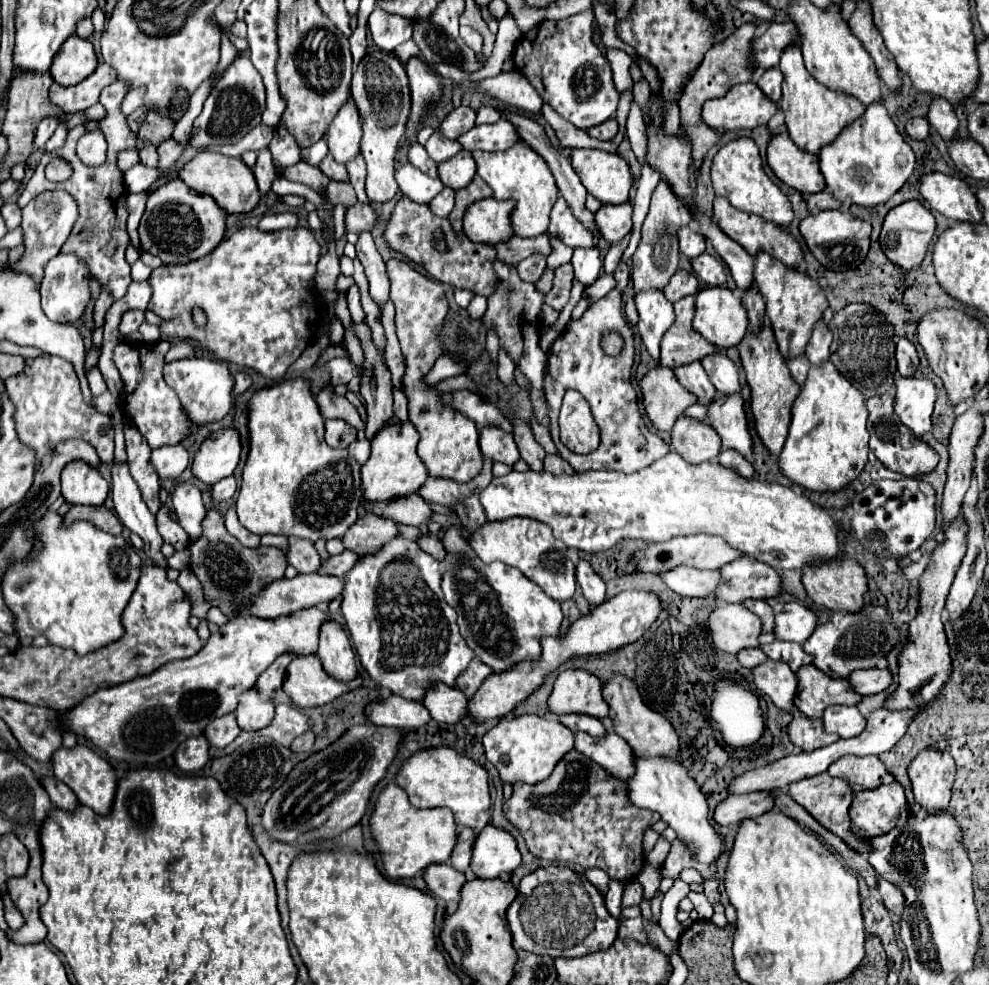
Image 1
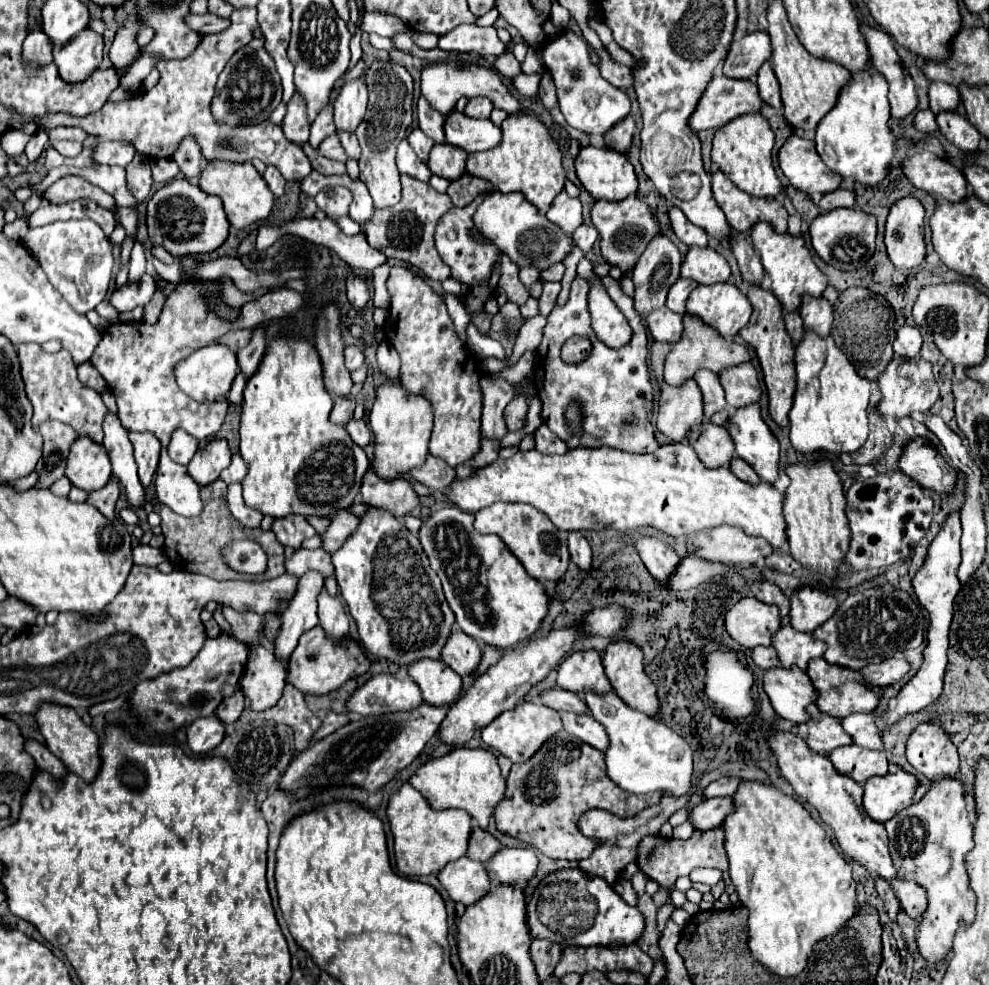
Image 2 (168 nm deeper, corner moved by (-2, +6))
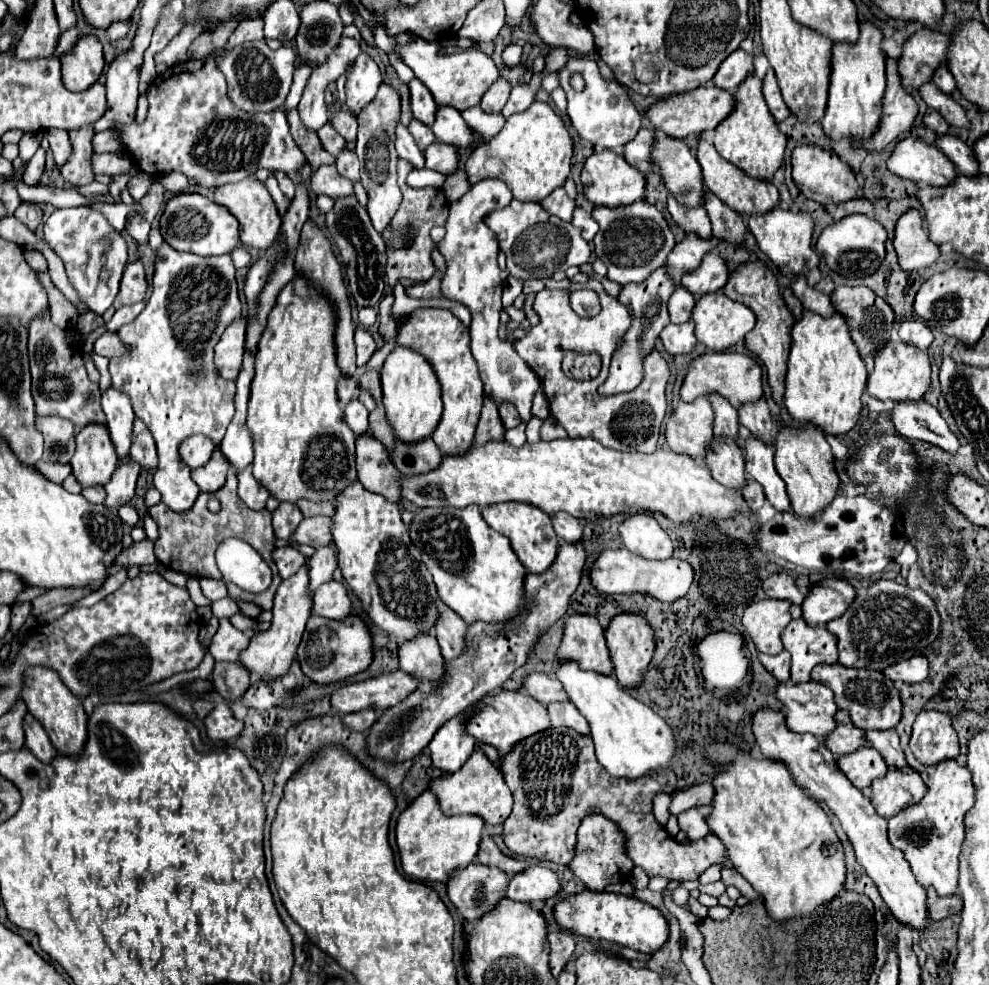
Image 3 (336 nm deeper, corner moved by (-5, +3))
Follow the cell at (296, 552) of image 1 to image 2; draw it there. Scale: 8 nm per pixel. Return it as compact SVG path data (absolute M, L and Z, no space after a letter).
M288 515L286 519L274 519L272 531L274 531L274 535L278 537L278 541L284 547L292 547L294 551L302 549L304 539L316 535L314 527L306 519L298 517L298 515L292 515L292 517Z

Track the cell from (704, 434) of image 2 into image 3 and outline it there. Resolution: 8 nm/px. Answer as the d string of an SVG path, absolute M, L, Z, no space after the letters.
M721 438L713 440L705 462L711 476L719 484L741 493L743 486L747 484L745 460L743 460L743 450L735 442L721 442Z

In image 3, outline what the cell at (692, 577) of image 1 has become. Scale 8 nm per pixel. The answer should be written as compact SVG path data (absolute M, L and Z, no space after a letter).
M645 512L625 518L619 526L625 548L649 560L665 560L673 554L673 544L659 522Z

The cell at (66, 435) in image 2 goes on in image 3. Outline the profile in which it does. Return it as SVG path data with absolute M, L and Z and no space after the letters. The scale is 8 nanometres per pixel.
M37 416L35 426L45 438L43 460L67 464L75 452L73 422L59 416Z

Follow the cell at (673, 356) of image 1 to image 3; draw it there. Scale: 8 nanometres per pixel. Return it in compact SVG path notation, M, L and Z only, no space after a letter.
M707 352L701 358L693 360L689 374L685 376L685 382L681 386L681 400L693 402L699 396L709 394L721 394L731 402L735 410L739 410L743 404L757 402L763 396L761 388L761 368L753 356L737 354L737 352Z

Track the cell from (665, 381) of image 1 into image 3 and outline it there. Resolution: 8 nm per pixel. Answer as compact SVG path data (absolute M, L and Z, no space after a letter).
M707 398L697 402L679 402L675 414L667 420L665 440L677 454L705 460L707 444L713 440L713 408Z

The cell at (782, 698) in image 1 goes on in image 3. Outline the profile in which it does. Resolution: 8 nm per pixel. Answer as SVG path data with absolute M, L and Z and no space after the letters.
M781 684L777 686L777 698L785 704L787 724L795 732L809 732L819 738L827 738L835 728L837 706L833 692L819 684Z

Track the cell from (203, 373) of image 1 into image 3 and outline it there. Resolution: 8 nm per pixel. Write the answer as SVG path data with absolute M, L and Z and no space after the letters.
M245 316L237 318L227 326L219 344L215 346L217 372L227 380L235 380L241 370L241 358L245 352L245 328L247 328Z

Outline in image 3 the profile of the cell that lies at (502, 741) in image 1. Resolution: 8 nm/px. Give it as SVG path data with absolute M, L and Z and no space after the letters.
M499 690L497 694L483 696L477 704L469 708L469 718L465 722L465 732L471 734L477 742L485 742L505 752L513 742L527 738L529 734L537 734L549 726L549 716L543 704L531 698L525 690Z

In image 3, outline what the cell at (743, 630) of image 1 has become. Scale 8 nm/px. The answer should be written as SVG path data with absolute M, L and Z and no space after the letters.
M759 600L753 602L743 614L745 632L753 638L755 646L763 654L779 654L783 650L781 632L791 622L789 600Z

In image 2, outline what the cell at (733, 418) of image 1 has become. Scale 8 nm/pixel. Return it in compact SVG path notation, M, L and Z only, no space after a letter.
M748 403L728 417L728 433L736 445L736 455L748 461L768 483L778 477L778 441L760 417L758 403Z

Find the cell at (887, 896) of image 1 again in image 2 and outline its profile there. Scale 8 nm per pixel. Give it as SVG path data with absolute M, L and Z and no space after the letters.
M894 879L890 881L900 907L906 915L910 917L918 917L922 913L922 909L926 909L926 893L922 891L922 887L914 885L914 881L902 881L902 879Z

